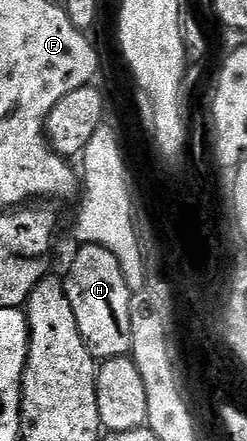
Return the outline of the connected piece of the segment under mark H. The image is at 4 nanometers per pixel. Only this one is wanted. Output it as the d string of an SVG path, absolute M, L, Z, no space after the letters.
M83 244L77 250L64 275L68 302L72 302L72 314L76 314L76 326L95 361L130 356L134 346L132 319L129 318L132 293L128 282L124 282L120 262L116 262L116 254L104 250L104 246Z

